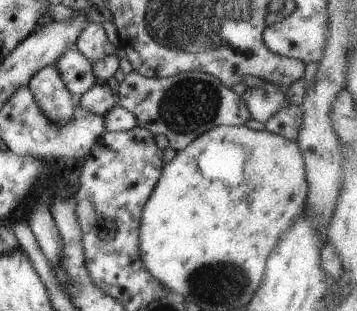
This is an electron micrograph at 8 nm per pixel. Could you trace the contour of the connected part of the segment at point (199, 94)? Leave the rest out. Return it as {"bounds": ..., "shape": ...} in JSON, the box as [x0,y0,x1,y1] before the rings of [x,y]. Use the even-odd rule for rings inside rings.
{"bounds":[117,71,250,151],"shape":[[[132,71],[124,75],[117,89],[117,104],[135,116],[137,126],[154,136],[165,135],[169,147],[174,151],[187,147],[195,137],[209,131],[211,127],[240,126],[250,119],[241,96],[205,72],[183,72],[155,79]]]}

